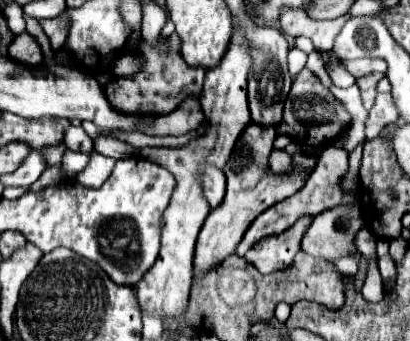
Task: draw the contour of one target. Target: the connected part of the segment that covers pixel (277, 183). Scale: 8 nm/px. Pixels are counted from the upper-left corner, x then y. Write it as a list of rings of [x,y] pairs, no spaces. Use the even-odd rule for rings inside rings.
[[[249,123],[245,131],[241,133],[231,159],[227,161],[223,173],[227,177],[227,193],[225,199],[219,207],[211,209],[209,217],[205,219],[205,225],[199,233],[197,245],[195,245],[195,259],[193,259],[193,277],[197,279],[199,275],[207,273],[209,269],[217,267],[223,259],[231,257],[243,239],[245,231],[249,225],[255,221],[257,215],[261,215],[265,209],[271,205],[291,197],[295,191],[303,187],[307,181],[307,171],[315,167],[315,157],[313,155],[295,155],[295,165],[297,169],[291,171],[291,175],[273,175],[267,167],[267,159],[274,148],[274,140],[277,136],[274,125],[259,125]]]

